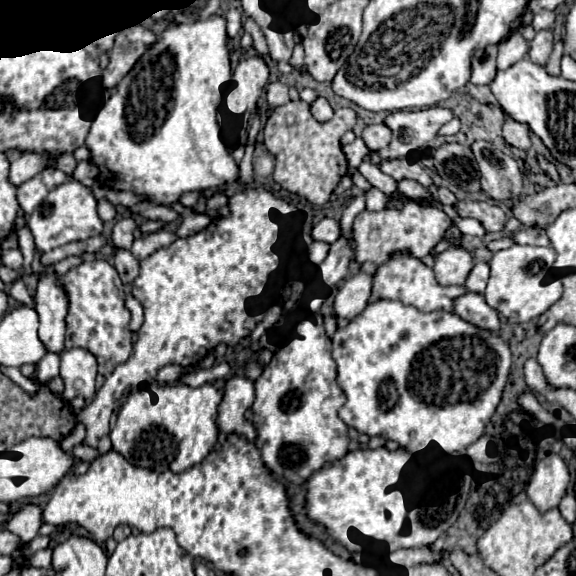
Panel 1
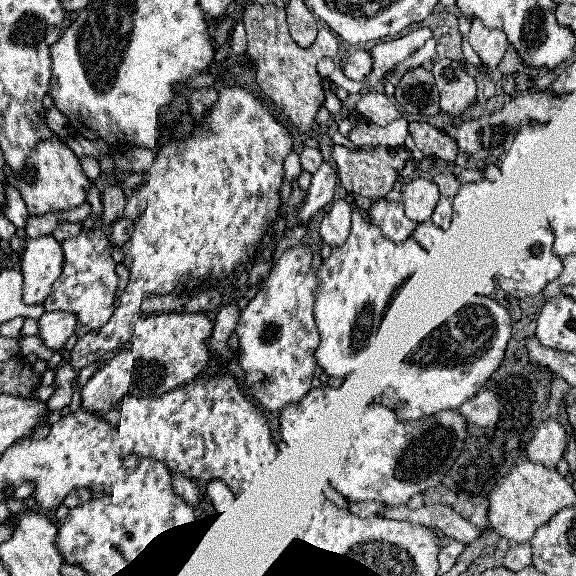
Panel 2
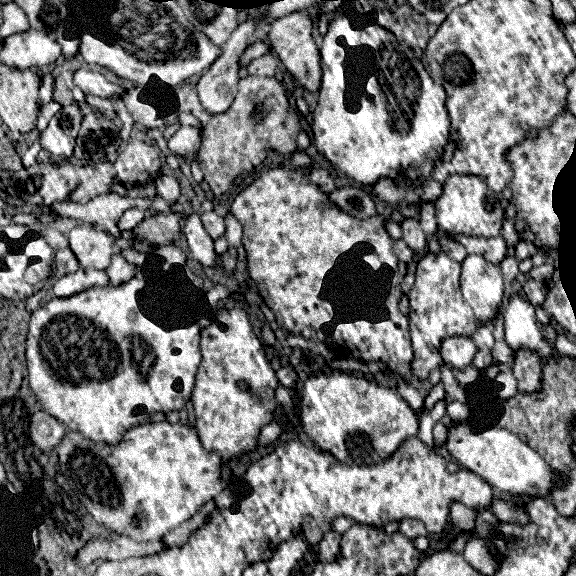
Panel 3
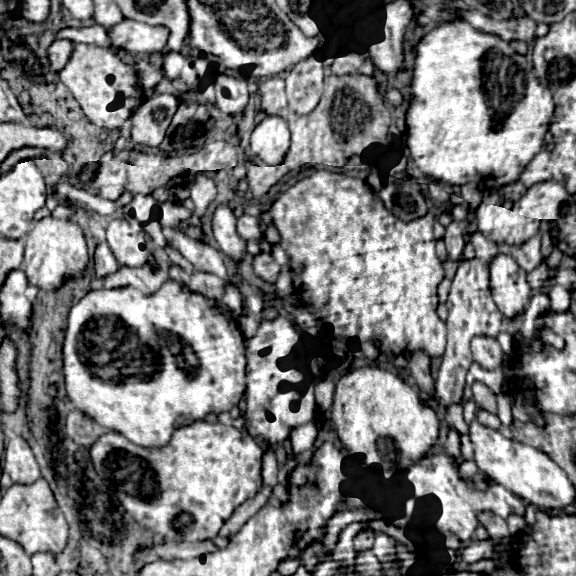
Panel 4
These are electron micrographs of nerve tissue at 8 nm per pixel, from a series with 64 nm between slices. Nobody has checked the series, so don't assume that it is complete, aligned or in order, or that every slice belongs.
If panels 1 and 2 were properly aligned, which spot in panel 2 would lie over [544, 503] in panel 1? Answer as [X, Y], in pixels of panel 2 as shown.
[541, 464]

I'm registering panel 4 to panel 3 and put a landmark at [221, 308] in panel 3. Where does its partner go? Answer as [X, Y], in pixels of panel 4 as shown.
[265, 313]

